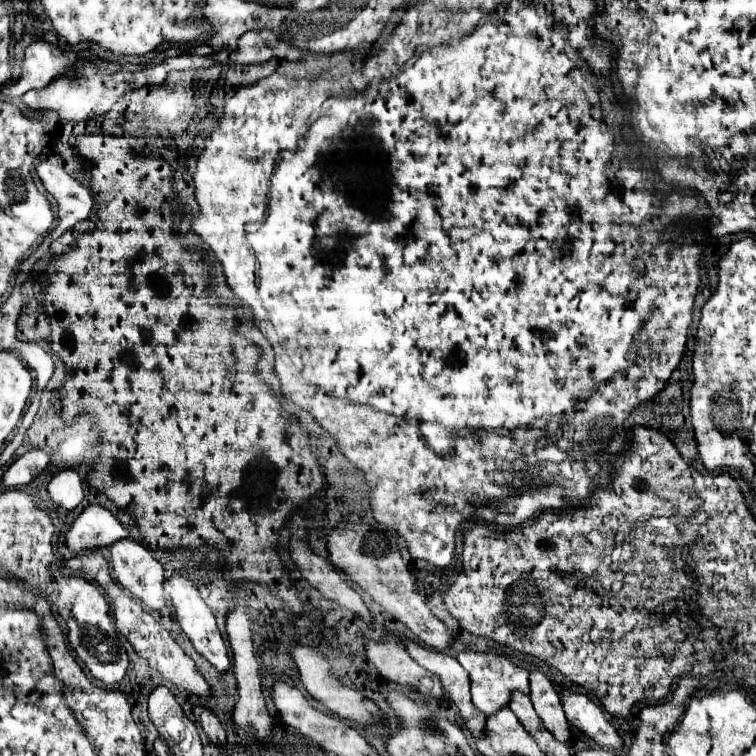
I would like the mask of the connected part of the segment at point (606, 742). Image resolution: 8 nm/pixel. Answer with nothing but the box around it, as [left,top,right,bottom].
[562,692,622,750]

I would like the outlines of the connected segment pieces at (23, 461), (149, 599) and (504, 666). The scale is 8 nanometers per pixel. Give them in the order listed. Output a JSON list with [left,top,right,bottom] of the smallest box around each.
[[2,450,50,488],[110,538,166,610],[456,650,528,716]]

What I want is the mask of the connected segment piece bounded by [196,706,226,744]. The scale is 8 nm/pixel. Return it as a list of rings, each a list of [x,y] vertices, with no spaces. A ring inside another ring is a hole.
[[[200,706],[200,712],[198,712],[196,720],[200,722],[200,726],[204,728],[204,732],[208,734],[208,738],[212,742],[218,742],[218,744],[226,742],[226,730],[224,730],[224,726],[222,726],[222,722],[216,716],[214,710],[210,710],[206,706]]]

